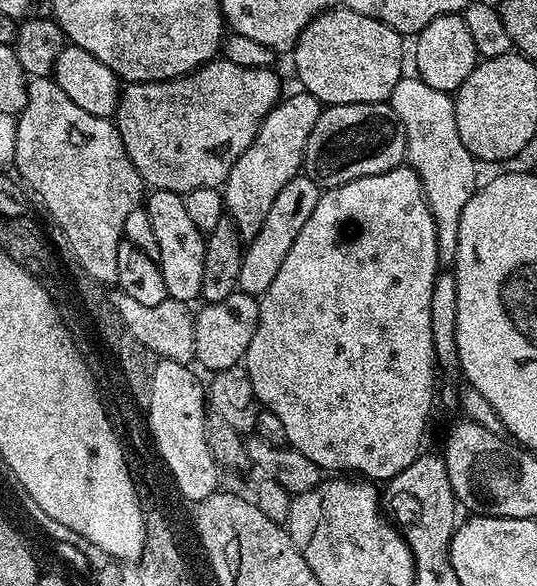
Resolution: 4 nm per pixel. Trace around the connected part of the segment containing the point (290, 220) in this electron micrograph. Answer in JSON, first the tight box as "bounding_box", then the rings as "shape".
{"bounding_box":[238,174,320,298],"shape":[[[306,174],[294,176],[292,180],[285,182],[281,194],[277,194],[269,215],[261,225],[261,230],[257,230],[255,237],[243,249],[238,291],[261,298],[265,290],[269,290],[273,278],[277,278],[277,270],[281,270],[281,262],[285,262],[289,250],[293,250],[293,242],[297,242],[297,234],[301,234],[305,222],[309,222],[309,214],[313,214],[313,206],[317,206],[320,195],[320,185]]]}

